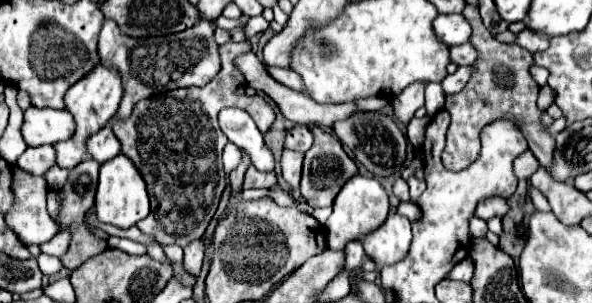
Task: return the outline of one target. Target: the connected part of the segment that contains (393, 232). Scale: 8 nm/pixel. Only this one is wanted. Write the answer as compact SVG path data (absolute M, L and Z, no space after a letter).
M388 214L386 222L370 232L362 244L368 258L372 258L380 268L390 266L406 258L412 242L410 220L400 214Z

